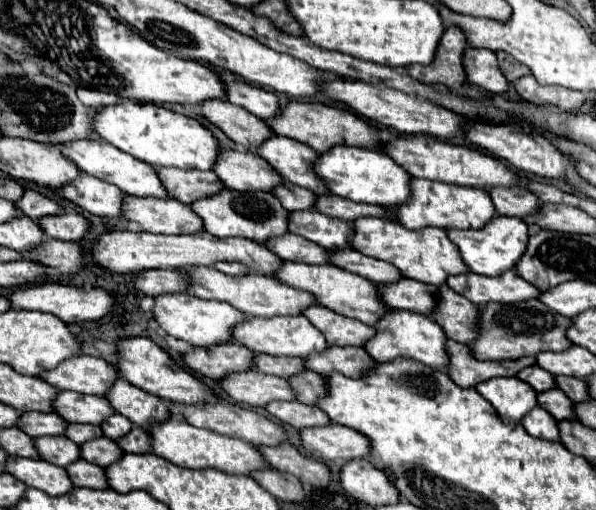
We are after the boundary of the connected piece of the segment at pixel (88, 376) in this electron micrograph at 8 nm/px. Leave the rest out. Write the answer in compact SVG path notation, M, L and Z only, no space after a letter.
M86 354L68 358L58 368L42 374L42 378L58 390L74 390L80 394L98 396L104 396L114 386L118 376L120 374L114 364Z

